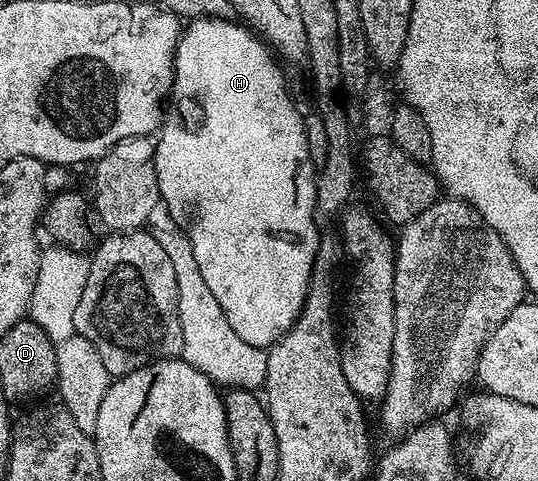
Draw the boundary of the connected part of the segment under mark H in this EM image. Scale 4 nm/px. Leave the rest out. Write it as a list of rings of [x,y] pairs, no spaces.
[[[200,16],[197,20],[188,21],[177,43],[177,56],[173,60],[173,91],[161,122],[159,135],[155,140],[157,149],[154,160],[160,203],[165,204],[167,210],[171,210],[171,218],[175,218],[178,229],[184,232],[185,237],[191,242],[195,250],[195,262],[199,266],[199,274],[203,274],[203,282],[207,282],[207,290],[215,294],[215,299],[222,307],[227,316],[227,323],[235,330],[235,334],[239,334],[239,338],[243,338],[243,342],[247,342],[252,348],[266,350],[272,348],[273,343],[283,334],[287,334],[287,330],[291,330],[298,314],[301,313],[309,289],[309,280],[313,277],[313,263],[317,257],[319,243],[318,221],[315,219],[317,177],[315,165],[311,162],[311,154],[307,150],[305,116],[293,105],[293,100],[289,97],[289,88],[285,85],[285,76],[281,73],[276,59],[278,60],[278,57],[270,51],[266,41],[250,31],[244,23],[215,20],[212,16]]]

